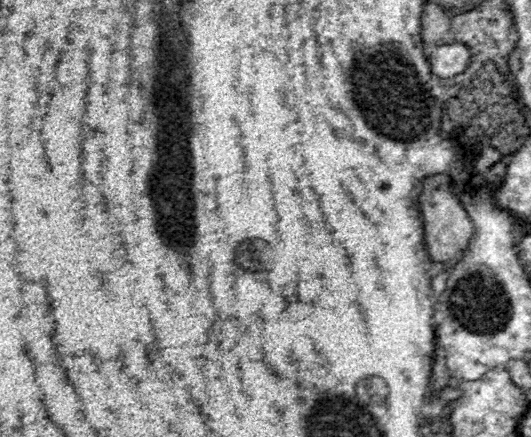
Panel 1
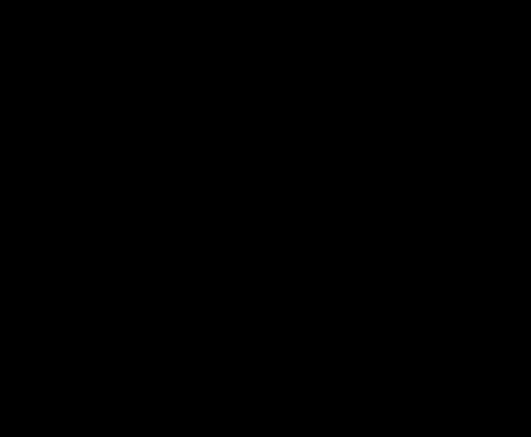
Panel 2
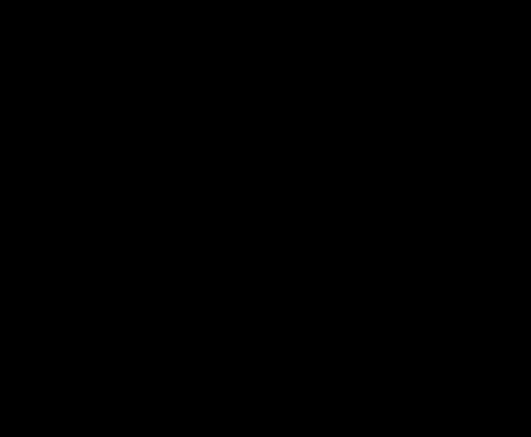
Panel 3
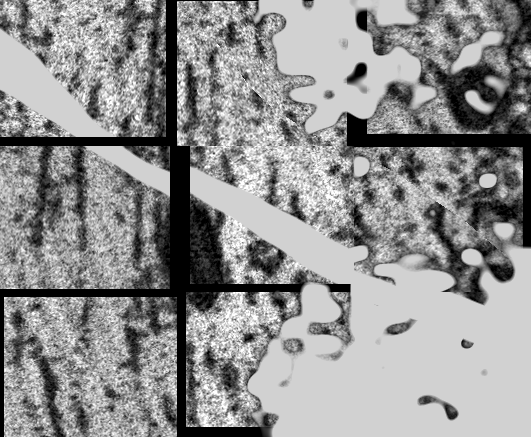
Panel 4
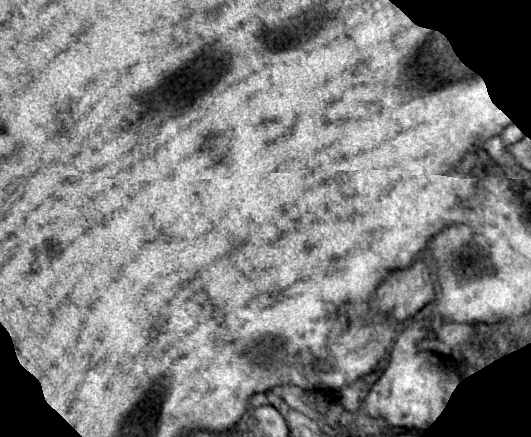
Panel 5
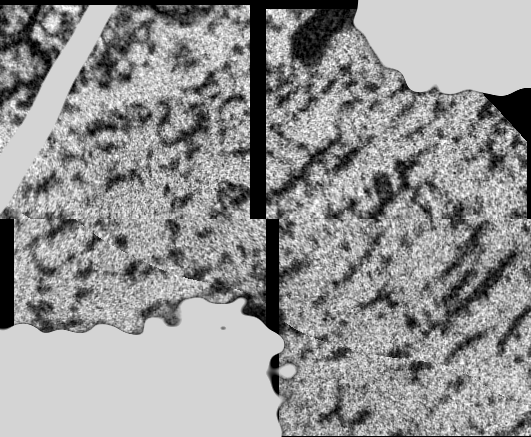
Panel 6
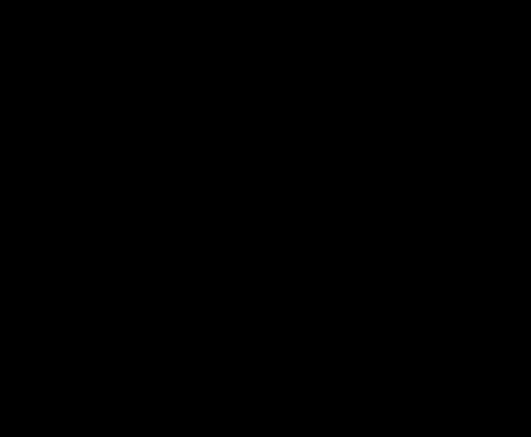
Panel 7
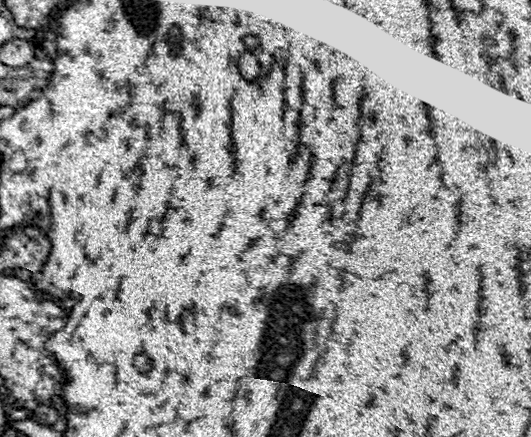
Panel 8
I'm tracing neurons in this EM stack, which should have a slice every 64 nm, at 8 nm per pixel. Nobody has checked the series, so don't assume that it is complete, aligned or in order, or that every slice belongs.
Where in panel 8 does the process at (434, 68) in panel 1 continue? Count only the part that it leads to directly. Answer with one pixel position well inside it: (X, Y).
(17, 53)

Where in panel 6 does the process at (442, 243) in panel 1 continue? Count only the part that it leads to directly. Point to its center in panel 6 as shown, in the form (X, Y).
(20, 63)

